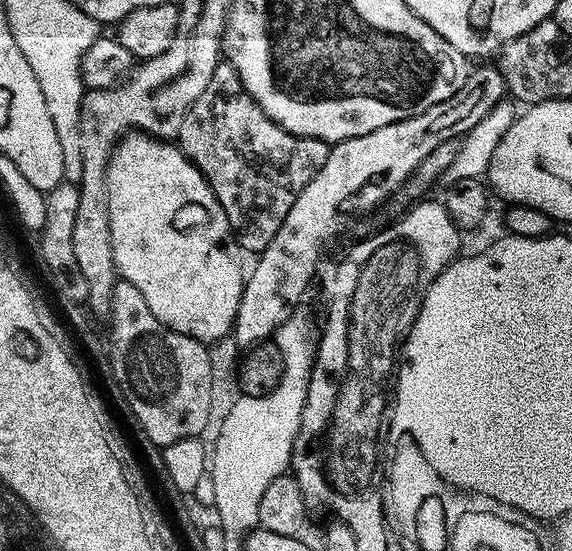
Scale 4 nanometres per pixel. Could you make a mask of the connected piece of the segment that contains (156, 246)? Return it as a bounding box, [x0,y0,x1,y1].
[108,132,245,344]

